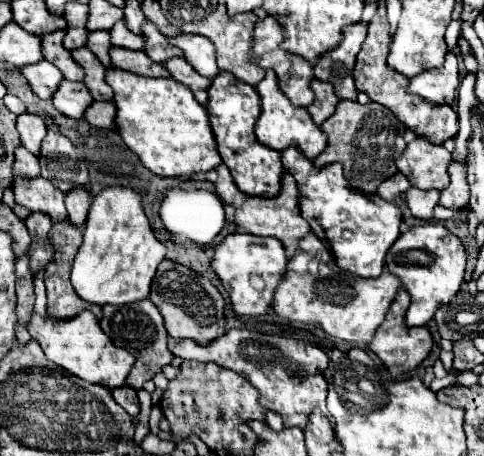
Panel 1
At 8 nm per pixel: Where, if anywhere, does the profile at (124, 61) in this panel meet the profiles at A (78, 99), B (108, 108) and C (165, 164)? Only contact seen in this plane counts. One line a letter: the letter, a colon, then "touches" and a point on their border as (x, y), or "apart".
A: apart
B: apart
C: touches (139, 73)

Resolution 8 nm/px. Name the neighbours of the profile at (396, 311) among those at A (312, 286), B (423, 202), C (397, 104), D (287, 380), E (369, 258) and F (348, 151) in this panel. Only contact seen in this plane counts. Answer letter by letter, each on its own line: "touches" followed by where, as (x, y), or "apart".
A: touches (385, 316)
B: apart
C: apart
D: apart
E: apart
F: apart

